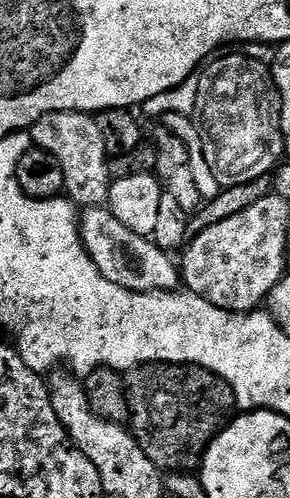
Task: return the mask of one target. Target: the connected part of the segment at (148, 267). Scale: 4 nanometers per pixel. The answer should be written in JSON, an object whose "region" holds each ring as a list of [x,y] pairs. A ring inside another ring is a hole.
{"region":[[[87,208],[82,211],[79,223],[79,235],[83,238],[83,247],[87,250],[87,255],[93,260],[93,264],[113,284],[117,284],[126,290],[132,290],[138,294],[151,294],[155,290],[174,291],[180,285],[181,274],[171,263],[172,255],[168,251],[156,246],[151,238],[143,238],[137,232],[129,232],[117,216],[111,214],[107,208]]]}

